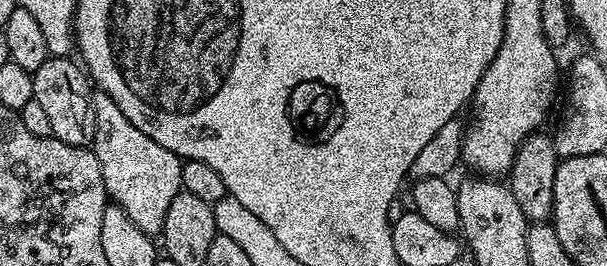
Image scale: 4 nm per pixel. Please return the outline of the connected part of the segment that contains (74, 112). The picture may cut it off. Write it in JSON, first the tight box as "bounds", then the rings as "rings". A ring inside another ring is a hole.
{"bounds":[32,56,95,147],"rings":[[[49,56],[41,68],[32,74],[33,98],[46,112],[49,125],[53,127],[53,136],[65,144],[90,147],[95,125],[93,124],[92,87],[88,75],[78,61],[71,62],[70,57],[56,58]]]}

